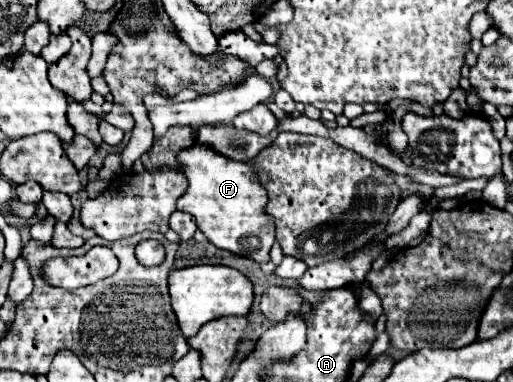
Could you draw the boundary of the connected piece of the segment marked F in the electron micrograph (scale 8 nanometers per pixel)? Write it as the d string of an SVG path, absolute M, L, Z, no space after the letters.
M198 144L184 148L176 154L180 172L188 180L188 190L178 200L178 210L188 212L196 218L198 228L208 236L208 240L224 250L240 256L248 256L254 262L268 262L270 248L274 244L274 218L264 212L266 192L262 184L252 176L252 168L244 162L228 160L220 156L208 144Z

